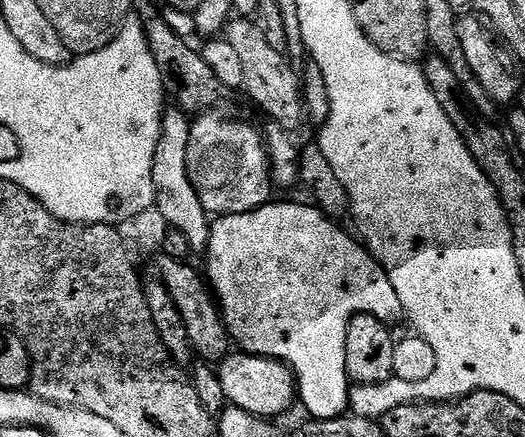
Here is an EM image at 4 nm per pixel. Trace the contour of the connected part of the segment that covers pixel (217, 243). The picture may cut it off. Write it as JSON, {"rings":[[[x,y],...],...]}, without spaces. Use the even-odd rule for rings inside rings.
{"rings":[[[272,201],[266,203],[264,207],[258,207],[256,211],[241,213],[240,215],[221,215],[211,224],[211,236],[207,242],[205,258],[207,258],[206,278],[213,288],[214,298],[217,300],[223,317],[223,322],[227,324],[227,330],[234,342],[239,343],[244,352],[249,355],[264,355],[270,359],[280,359],[287,364],[295,373],[297,384],[297,399],[308,411],[312,420],[338,419],[339,411],[339,378],[342,380],[347,374],[345,365],[345,333],[349,329],[349,321],[354,315],[372,315],[388,325],[395,325],[398,319],[404,318],[401,297],[397,297],[397,289],[393,289],[393,281],[385,273],[385,269],[371,256],[371,252],[363,246],[362,242],[354,234],[339,228],[340,224],[336,220],[328,217],[324,211],[319,210],[314,205],[306,207],[303,203],[278,203]]]}

